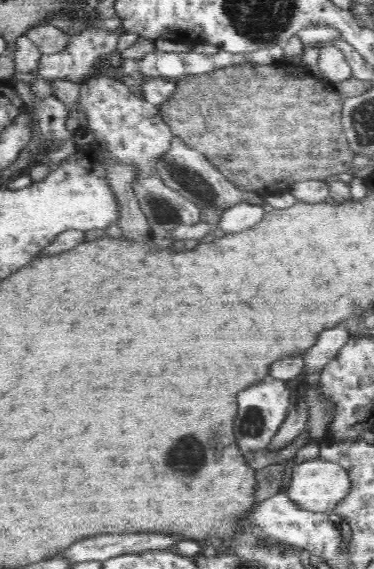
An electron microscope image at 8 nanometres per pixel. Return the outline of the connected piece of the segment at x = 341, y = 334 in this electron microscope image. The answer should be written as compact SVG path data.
M343 323L332 327L332 329L326 329L324 333L320 333L316 345L303 357L306 372L320 372L331 359L338 355L340 349L350 339L350 335L350 331Z

